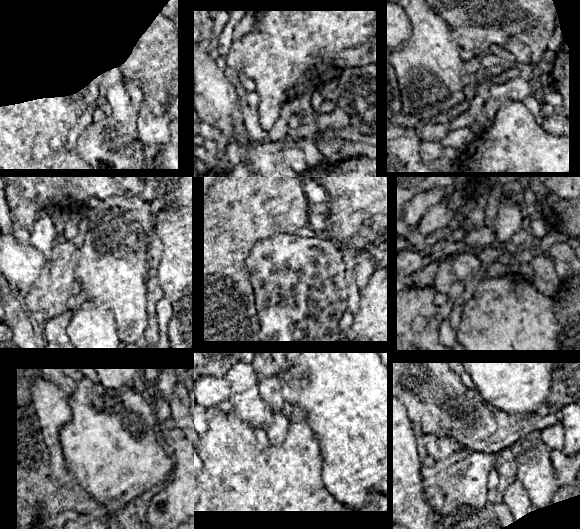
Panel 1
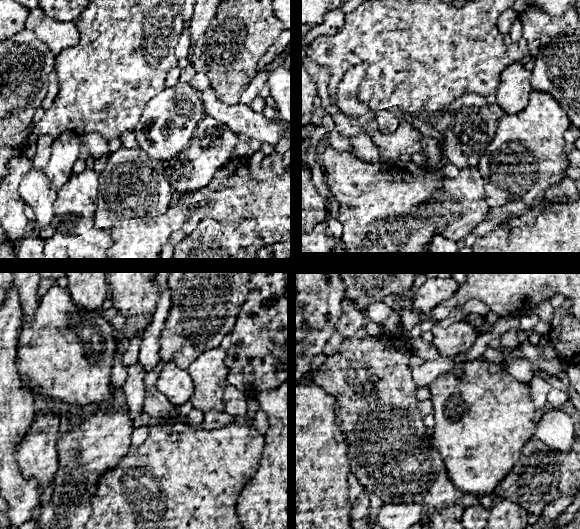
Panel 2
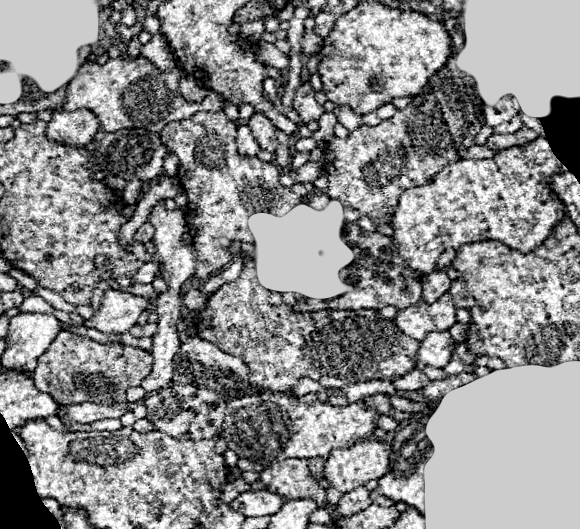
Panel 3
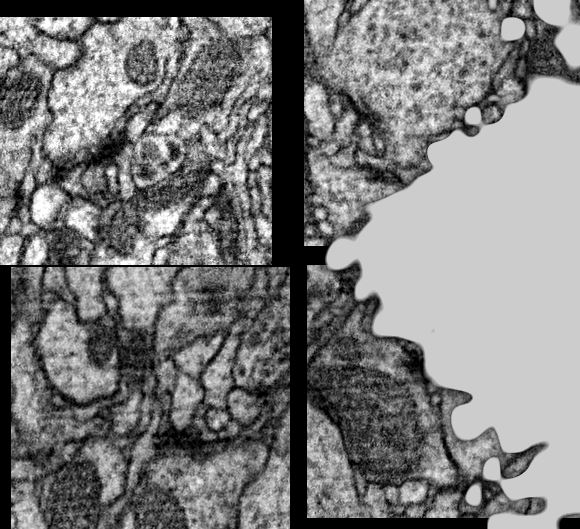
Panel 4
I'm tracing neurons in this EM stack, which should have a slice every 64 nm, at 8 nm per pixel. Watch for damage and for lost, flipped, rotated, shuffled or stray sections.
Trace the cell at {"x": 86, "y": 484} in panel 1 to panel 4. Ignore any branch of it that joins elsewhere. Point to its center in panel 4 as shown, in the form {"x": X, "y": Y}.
{"x": 80, "y": 362}

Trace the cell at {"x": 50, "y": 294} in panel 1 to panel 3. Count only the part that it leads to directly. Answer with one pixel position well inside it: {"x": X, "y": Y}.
{"x": 292, "y": 477}

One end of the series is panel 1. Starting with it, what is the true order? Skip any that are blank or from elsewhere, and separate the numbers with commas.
1, 3, 2, 4

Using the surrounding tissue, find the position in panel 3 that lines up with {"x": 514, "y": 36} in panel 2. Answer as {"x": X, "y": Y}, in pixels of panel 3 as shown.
{"x": 12, "y": 120}

